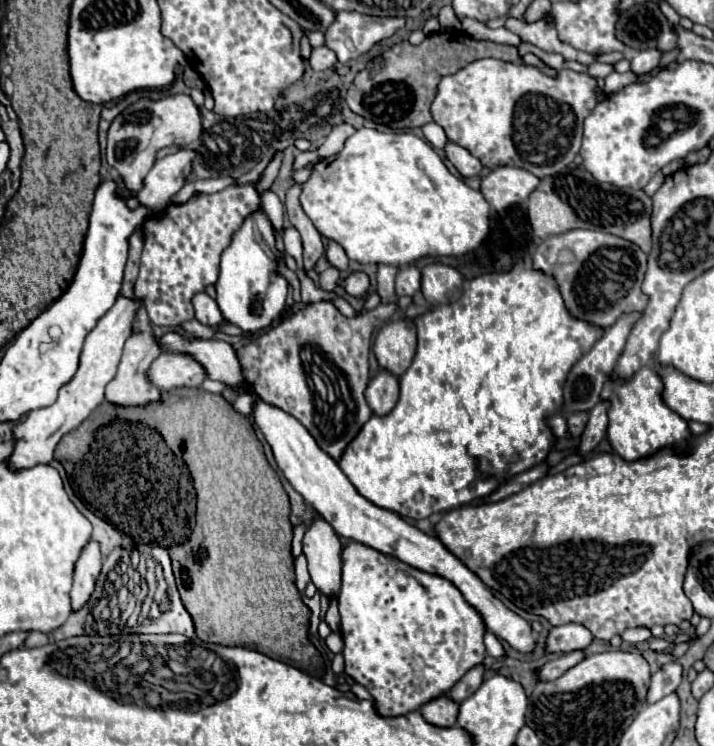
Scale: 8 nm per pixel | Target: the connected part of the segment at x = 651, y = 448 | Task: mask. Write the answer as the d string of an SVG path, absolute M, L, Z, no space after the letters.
M641 367L629 381L607 381L605 383L601 399L611 401L607 439L611 447L625 461L637 461L641 457L651 457L653 453L661 449L683 451L689 447L689 441L691 441L689 425L683 417L679 417L675 411L671 411L663 403L661 391L663 391L663 381L649 367Z

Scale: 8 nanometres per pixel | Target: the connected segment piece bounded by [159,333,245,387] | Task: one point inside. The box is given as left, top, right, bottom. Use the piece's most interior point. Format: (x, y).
(218, 357)

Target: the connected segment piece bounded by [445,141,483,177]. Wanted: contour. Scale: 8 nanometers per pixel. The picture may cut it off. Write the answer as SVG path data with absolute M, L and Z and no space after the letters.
M447 143L445 145L445 155L447 159L457 167L457 171L463 175L463 177L473 177L477 173L481 173L483 165L477 157L473 157L465 147L457 145L457 143Z

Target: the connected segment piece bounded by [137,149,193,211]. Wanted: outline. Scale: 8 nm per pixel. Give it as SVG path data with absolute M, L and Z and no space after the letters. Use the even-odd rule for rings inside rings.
M179 149L159 161L155 161L153 169L145 177L145 187L137 193L141 205L151 211L157 211L169 205L171 197L181 191L189 173L193 169L193 151Z

